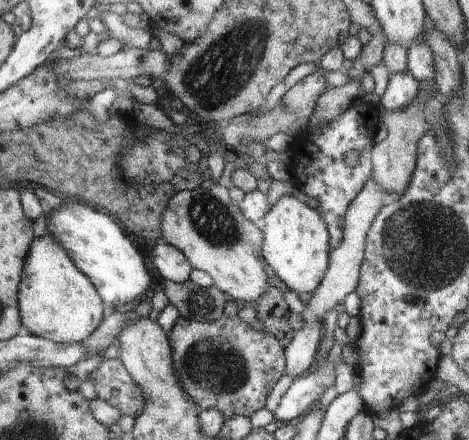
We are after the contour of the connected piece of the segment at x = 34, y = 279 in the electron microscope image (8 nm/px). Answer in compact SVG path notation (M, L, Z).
M48 233L32 239L18 296L22 327L34 336L56 344L82 343L102 322L104 304L98 291L91 280L76 268L65 248Z

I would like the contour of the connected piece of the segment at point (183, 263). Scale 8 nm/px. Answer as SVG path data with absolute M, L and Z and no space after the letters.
M168 243L154 248L154 266L168 281L183 283L189 280L193 267L178 248Z

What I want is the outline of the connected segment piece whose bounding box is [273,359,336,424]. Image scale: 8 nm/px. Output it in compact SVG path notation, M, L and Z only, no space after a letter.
M326 360L320 368L316 365L306 375L296 377L282 395L273 417L278 424L304 416L308 407L335 384L336 366Z

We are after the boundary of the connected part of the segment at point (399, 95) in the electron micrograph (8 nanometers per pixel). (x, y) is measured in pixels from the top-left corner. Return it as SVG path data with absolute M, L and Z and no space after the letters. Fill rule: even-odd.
M409 72L392 75L389 84L380 100L387 112L405 110L419 94L419 82Z

